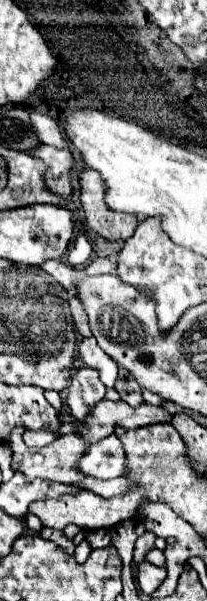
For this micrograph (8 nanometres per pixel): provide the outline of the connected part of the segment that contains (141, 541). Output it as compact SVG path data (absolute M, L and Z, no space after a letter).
M149 531L143 533L143 535L137 539L137 543L135 543L135 563L141 563L141 561L145 559L147 551L155 547L155 539L157 539L157 535L155 535L155 533L149 533Z

